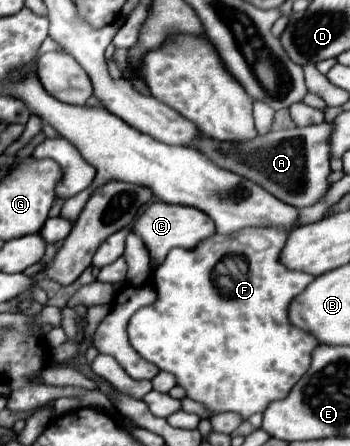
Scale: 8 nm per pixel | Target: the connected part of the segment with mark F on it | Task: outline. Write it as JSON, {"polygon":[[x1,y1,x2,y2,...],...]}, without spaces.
{"polygon":[[248,228,248,230,242,230,242,232,236,232,232,236,220,236,220,234,214,234,206,240,202,240,196,248,192,250,184,250,184,248,174,248,168,252,166,260,154,270,154,284,156,284,156,292,158,292,158,298,154,304,150,306,144,306,140,308,132,318,130,318,130,324,128,324,128,338,130,338,130,344,132,348,142,356,146,358,148,362,156,364,160,370,164,372,170,372,176,376,176,382,178,386,182,386,186,390,186,396,192,398,194,402,200,402,206,410,208,410,208,418,216,416,216,414,222,414,222,412,234,412,234,414,240,414,244,420,248,420,252,414,256,412,264,412,264,408,272,402,272,400,280,400,284,398,292,386,300,380,302,374,306,374,306,370,310,368,310,354,312,350,318,346,318,340,308,334,308,332,302,332,298,328,294,328,290,322,288,322,288,304,294,296,298,296,312,280,314,276,306,274,306,272,292,272,290,268,282,266,280,262,280,252,282,252,282,246,286,244,286,230,280,230,280,228]]}

